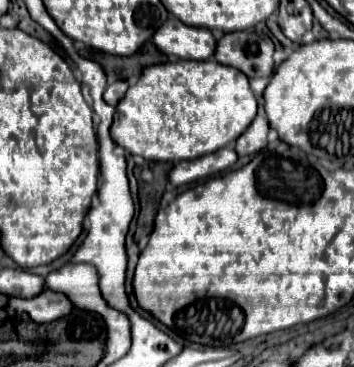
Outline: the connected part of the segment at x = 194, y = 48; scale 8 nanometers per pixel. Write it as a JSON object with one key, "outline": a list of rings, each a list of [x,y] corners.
{"outline":[[[169,17],[153,35],[153,43],[165,55],[179,59],[209,59],[215,51],[215,37],[209,29],[189,27],[175,17]]]}

